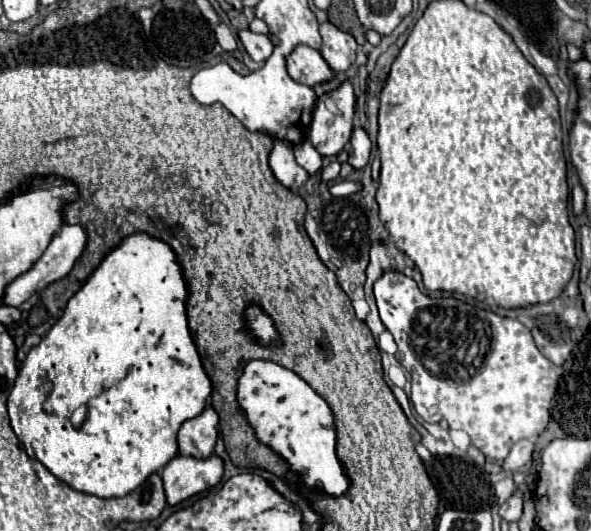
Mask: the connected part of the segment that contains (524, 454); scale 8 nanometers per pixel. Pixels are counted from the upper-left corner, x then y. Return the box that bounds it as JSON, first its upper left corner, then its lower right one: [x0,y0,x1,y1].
[503,439,535,473]

